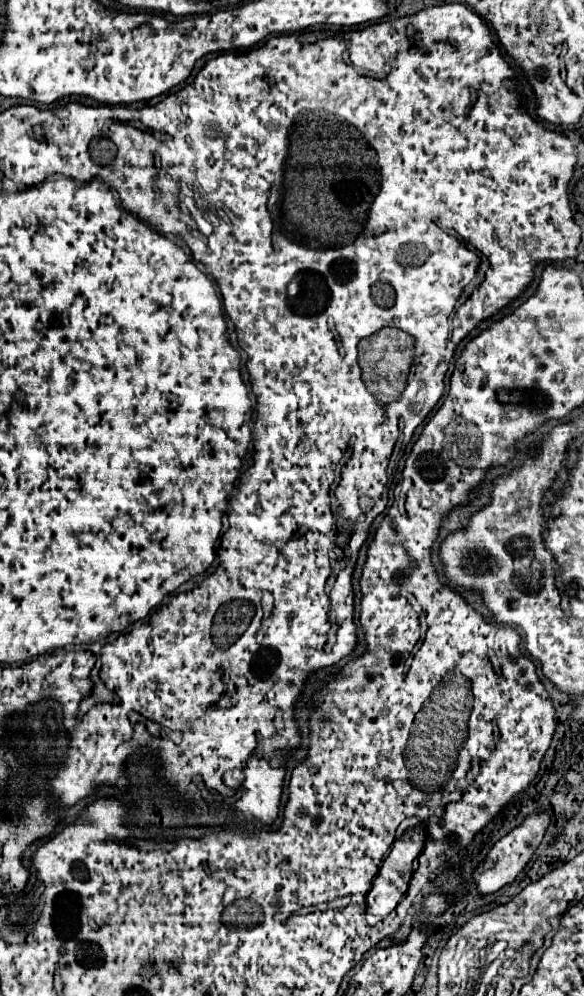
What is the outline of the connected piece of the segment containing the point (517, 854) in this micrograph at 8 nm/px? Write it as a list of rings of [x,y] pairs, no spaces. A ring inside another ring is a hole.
[[[549,811],[531,813],[531,815],[525,817],[525,821],[519,827],[515,827],[509,835],[505,835],[499,843],[493,845],[493,849],[487,855],[487,859],[483,863],[479,863],[479,867],[475,869],[475,885],[481,891],[481,895],[495,893],[501,887],[505,887],[505,885],[509,885],[509,883],[515,881],[515,877],[523,871],[523,867],[533,857],[533,853],[539,847],[539,843],[541,843],[541,839],[543,839],[543,835],[545,835],[545,831],[547,831],[549,825],[551,825]]]

